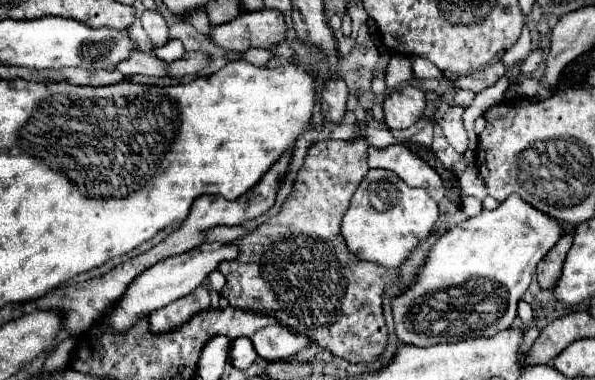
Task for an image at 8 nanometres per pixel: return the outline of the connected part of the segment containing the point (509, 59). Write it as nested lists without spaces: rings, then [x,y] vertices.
[[[523,29],[523,33],[521,33],[521,37],[519,37],[519,41],[511,47],[511,49],[507,49],[505,51],[505,55],[503,55],[503,65],[505,65],[506,69],[513,69],[515,65],[519,65],[527,55],[529,55],[529,51],[531,51],[531,39],[529,39],[529,31],[527,29]]]

